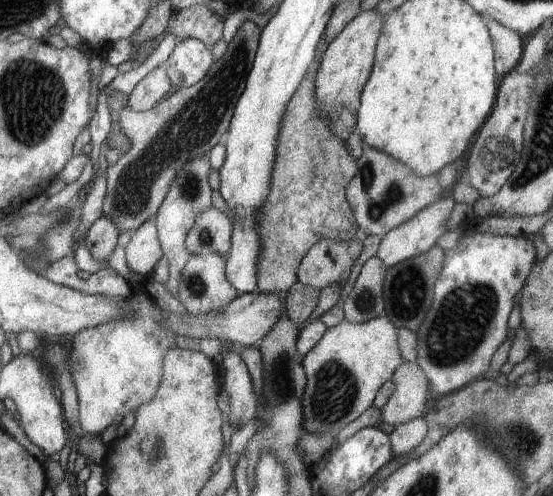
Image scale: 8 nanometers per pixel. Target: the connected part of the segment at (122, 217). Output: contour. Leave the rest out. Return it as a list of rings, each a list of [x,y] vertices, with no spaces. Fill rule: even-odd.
[[[253,20],[246,21],[238,29],[233,41],[228,43],[226,53],[213,62],[211,69],[201,81],[192,86],[180,88],[174,95],[157,102],[147,111],[136,112],[129,106],[123,108],[120,126],[132,145],[131,149],[124,153],[115,165],[109,165],[106,169],[106,194],[102,203],[103,216],[110,217],[120,233],[129,230],[135,231],[144,221],[155,216],[170,190],[172,181],[178,176],[184,165],[197,157],[207,155],[212,147],[225,139],[235,106],[246,88],[246,79],[256,58],[261,32],[262,29]]]

